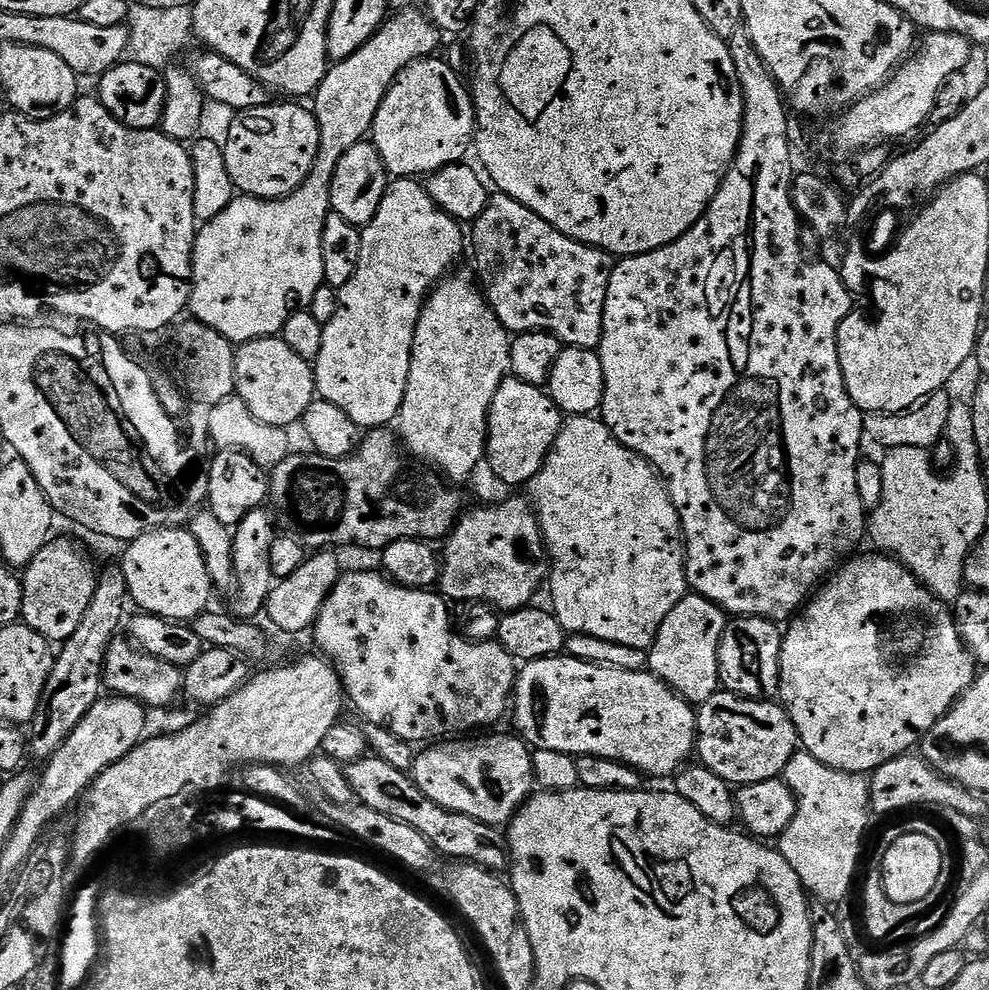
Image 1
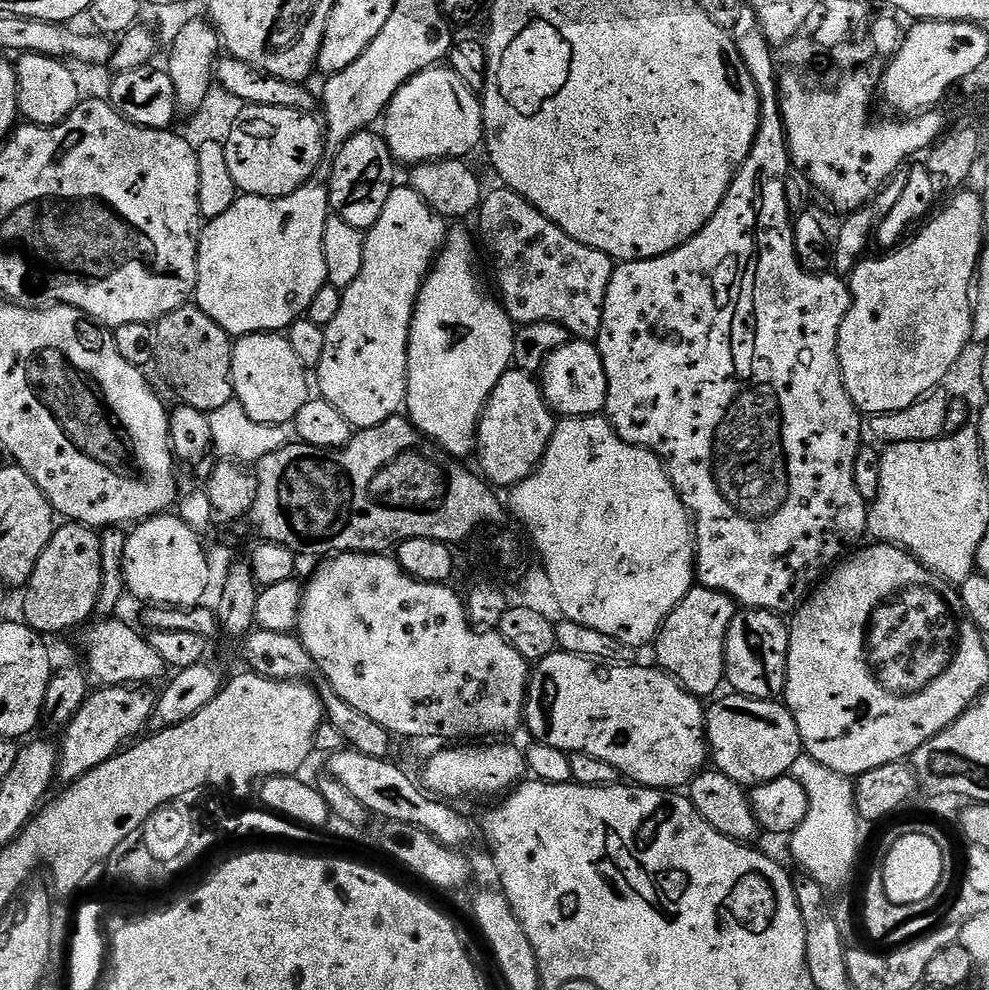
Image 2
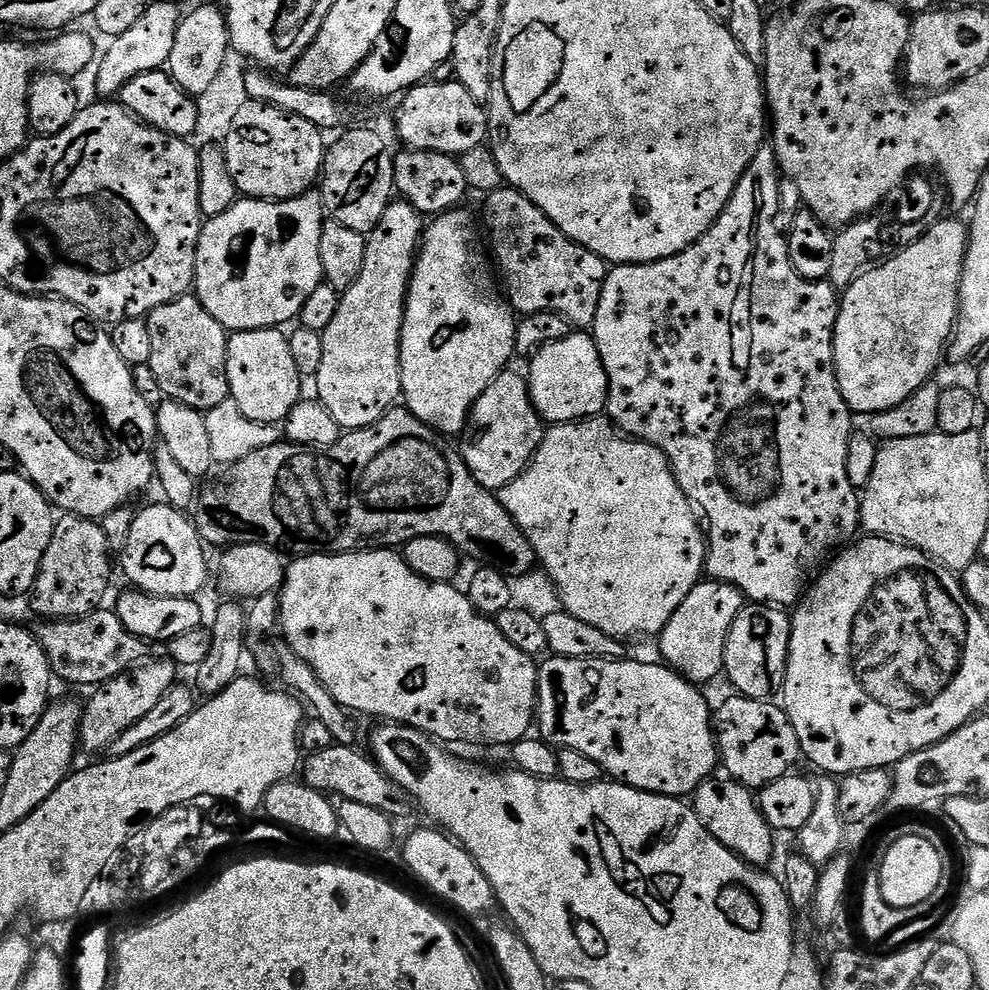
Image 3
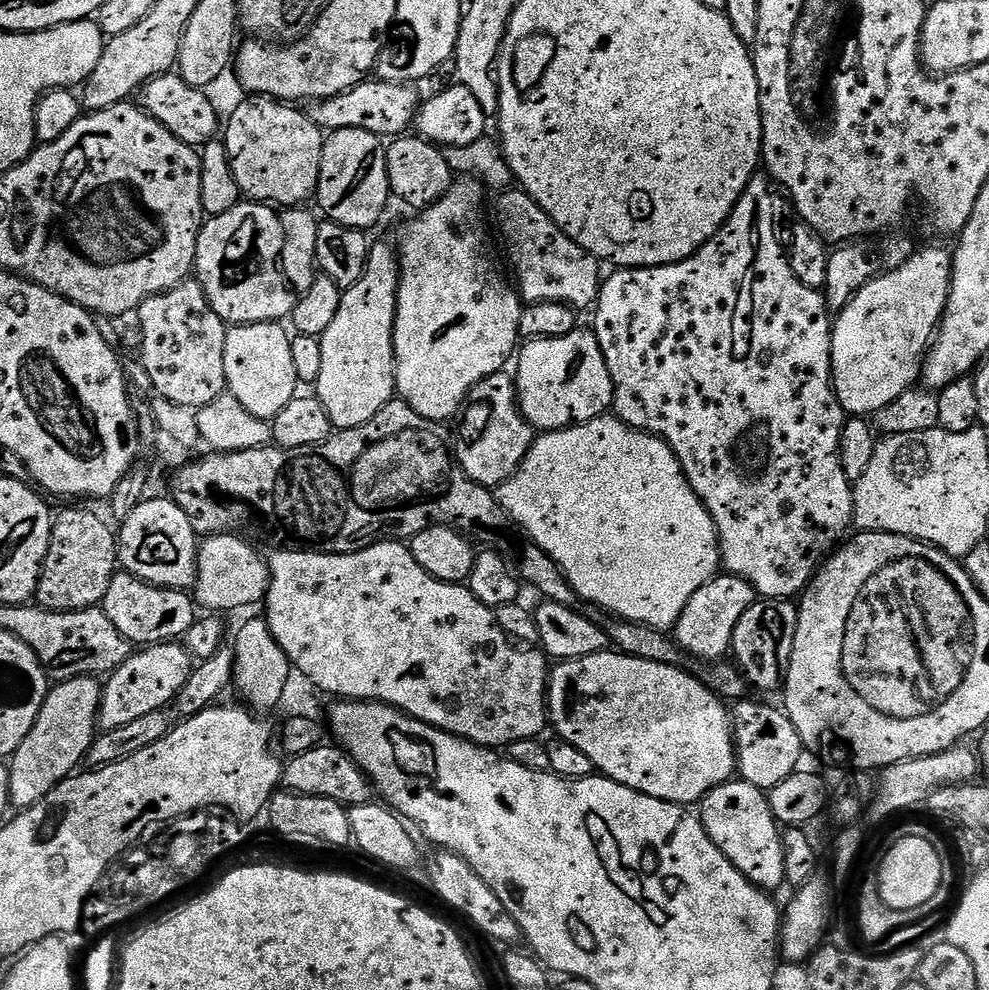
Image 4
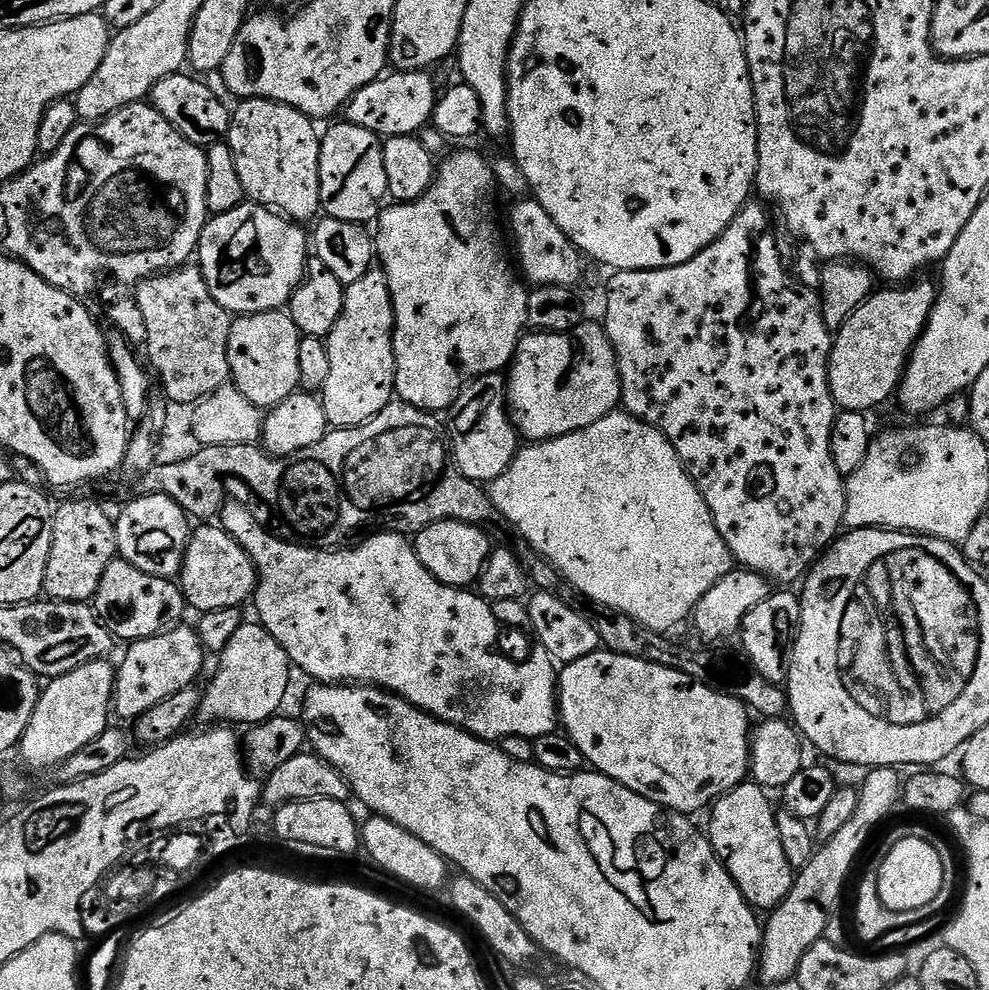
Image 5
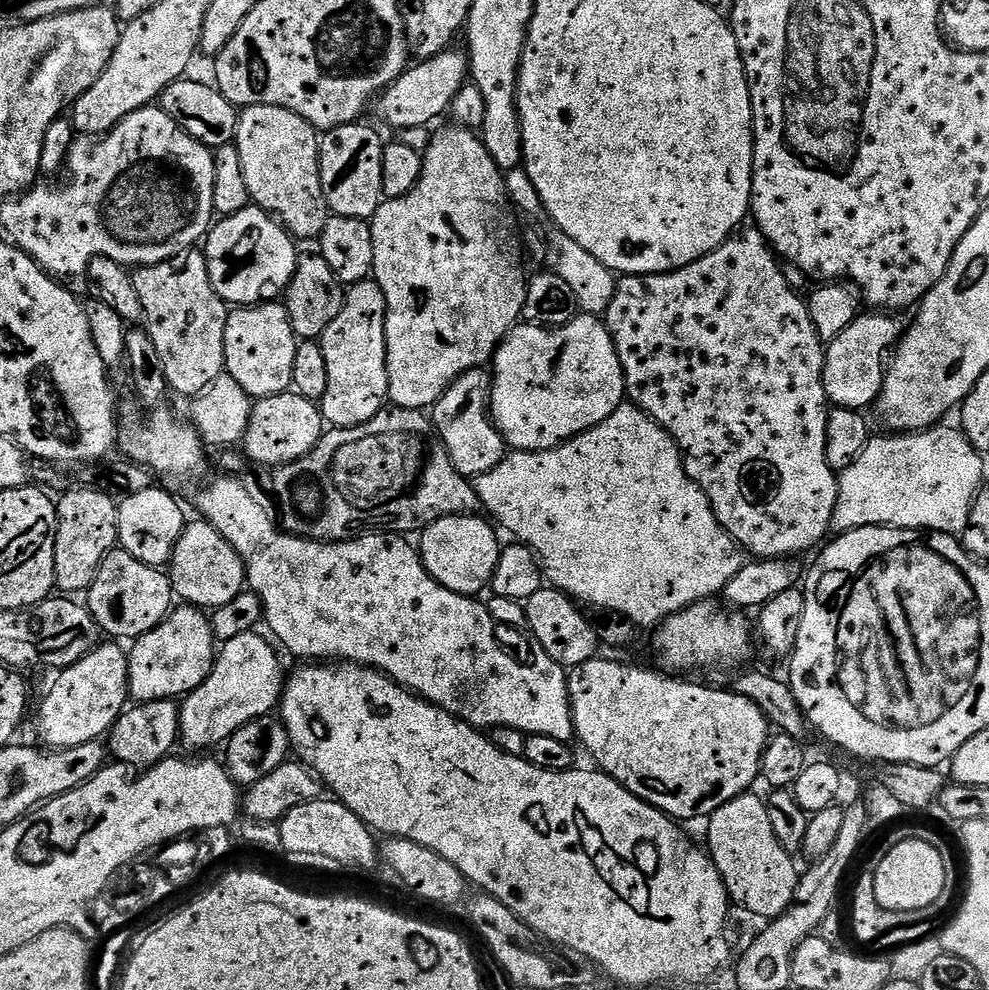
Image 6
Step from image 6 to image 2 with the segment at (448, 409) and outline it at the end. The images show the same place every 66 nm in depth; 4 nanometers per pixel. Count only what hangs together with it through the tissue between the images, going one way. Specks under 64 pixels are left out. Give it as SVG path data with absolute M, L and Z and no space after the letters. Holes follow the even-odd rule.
M511 367L490 394L476 428L475 459L480 459L479 471L497 489L511 490L520 484L542 462L558 423L544 396L541 381L531 372Z

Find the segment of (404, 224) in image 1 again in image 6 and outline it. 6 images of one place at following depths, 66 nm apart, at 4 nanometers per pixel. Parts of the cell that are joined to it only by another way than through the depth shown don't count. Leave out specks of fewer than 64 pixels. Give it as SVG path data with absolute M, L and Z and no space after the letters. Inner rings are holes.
M369 278L351 285L344 293L344 305L338 314L338 318L334 318L334 322L330 322L330 326L326 326L324 335L320 337L318 343L322 354L326 358L326 394L322 401L322 415L332 428L353 428L354 426L362 426L366 422L370 422L370 418L374 418L389 403L388 399L388 355L386 354L386 298L382 294L382 290L378 287L375 279Z

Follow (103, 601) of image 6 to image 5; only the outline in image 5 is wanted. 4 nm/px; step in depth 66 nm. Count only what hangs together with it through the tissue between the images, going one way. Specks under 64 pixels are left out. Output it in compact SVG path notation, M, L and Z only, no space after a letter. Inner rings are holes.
M119 558L109 559L102 582L98 582L94 607L100 623L106 625L117 641L123 642L169 632L183 621L180 619L186 613L186 601L179 583L146 574L138 570L138 566L130 566L130 562Z

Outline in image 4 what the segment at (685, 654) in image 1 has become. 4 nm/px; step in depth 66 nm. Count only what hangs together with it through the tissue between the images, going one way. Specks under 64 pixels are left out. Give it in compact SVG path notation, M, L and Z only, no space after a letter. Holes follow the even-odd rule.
M717 574L704 583L702 590L698 590L698 594L690 598L690 602L686 602L686 610L682 610L674 629L674 639L697 661L715 662L725 659L732 647L738 618L742 618L742 614L750 610L753 602L754 593L750 582L746 582L741 576Z

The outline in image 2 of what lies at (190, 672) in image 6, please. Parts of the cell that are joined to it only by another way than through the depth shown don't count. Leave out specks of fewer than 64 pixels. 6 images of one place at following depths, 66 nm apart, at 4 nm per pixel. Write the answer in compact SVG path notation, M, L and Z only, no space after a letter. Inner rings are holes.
M140 686L97 687L89 691L81 708L63 729L64 741L58 744L58 780L62 782L61 785L73 784L82 778L82 774L102 766L102 762L116 755L129 742L135 741L145 731L144 727L149 727L156 708L156 696L148 692L151 691Z

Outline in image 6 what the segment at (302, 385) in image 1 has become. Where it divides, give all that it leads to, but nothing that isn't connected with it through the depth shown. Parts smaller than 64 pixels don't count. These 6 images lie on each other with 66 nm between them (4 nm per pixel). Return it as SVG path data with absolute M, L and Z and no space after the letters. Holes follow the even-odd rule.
M265 302L236 306L228 313L224 366L226 375L234 378L242 390L253 398L277 396L292 388L294 354L298 337L290 326L288 311L283 303Z

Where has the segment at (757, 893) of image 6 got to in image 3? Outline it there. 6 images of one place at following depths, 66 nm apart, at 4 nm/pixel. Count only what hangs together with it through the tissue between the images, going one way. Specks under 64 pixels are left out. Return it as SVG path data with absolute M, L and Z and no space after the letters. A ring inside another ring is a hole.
M731 778L716 779L704 780L694 793L694 807L702 826L706 826L706 830L710 830L714 838L718 838L724 846L738 854L748 864L767 867L776 848L774 844L776 836L762 814L753 789L744 784L737 784Z

